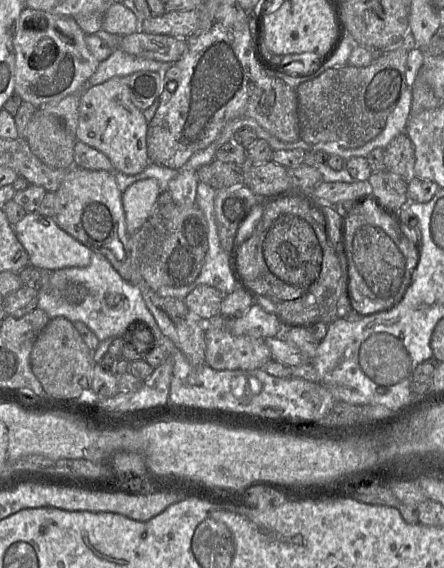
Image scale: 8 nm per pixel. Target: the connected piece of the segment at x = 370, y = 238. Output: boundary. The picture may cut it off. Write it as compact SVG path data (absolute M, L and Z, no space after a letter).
M381 212L379 226L364 225L357 229L352 250L345 246L345 255L348 262L348 294L355 314L365 317L368 315L387 311L395 307L404 297L412 276L409 276L412 265L409 259L419 245L413 238L413 243L408 239L408 234L414 232L402 226L399 220L393 219Z

